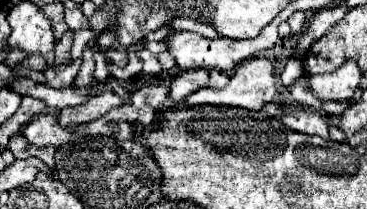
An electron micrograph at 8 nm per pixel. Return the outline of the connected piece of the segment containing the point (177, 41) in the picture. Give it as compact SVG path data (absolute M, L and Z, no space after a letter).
M272 20L272 24L268 24L258 38L254 40L230 40L230 38L204 38L196 32L176 32L170 36L170 48L168 52L172 52L172 56L178 62L178 68L174 68L174 74L178 74L180 70L196 70L196 68L218 68L222 72L230 72L236 64L240 64L242 60L254 58L258 52L268 50L276 44L278 40L278 20Z

